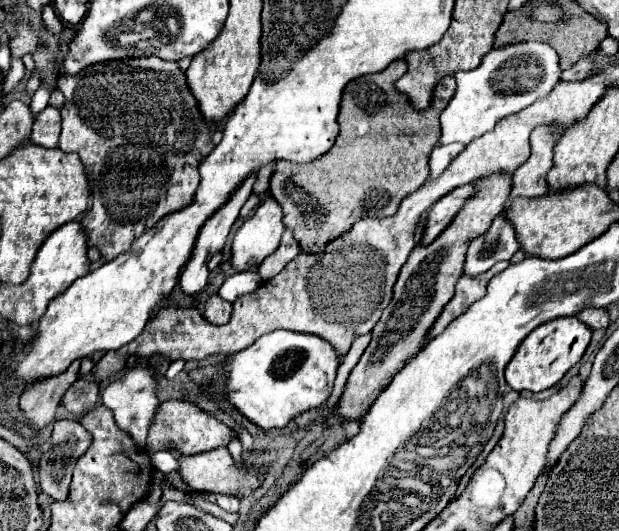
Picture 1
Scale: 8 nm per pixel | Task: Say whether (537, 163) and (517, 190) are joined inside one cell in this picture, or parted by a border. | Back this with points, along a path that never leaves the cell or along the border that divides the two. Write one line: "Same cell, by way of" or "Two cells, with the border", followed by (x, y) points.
Same cell, by way of (527, 180)

